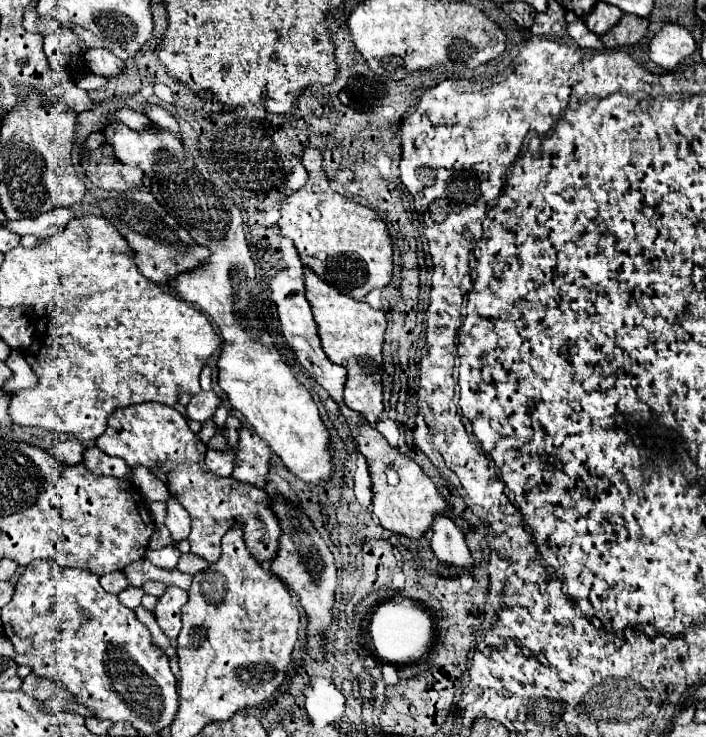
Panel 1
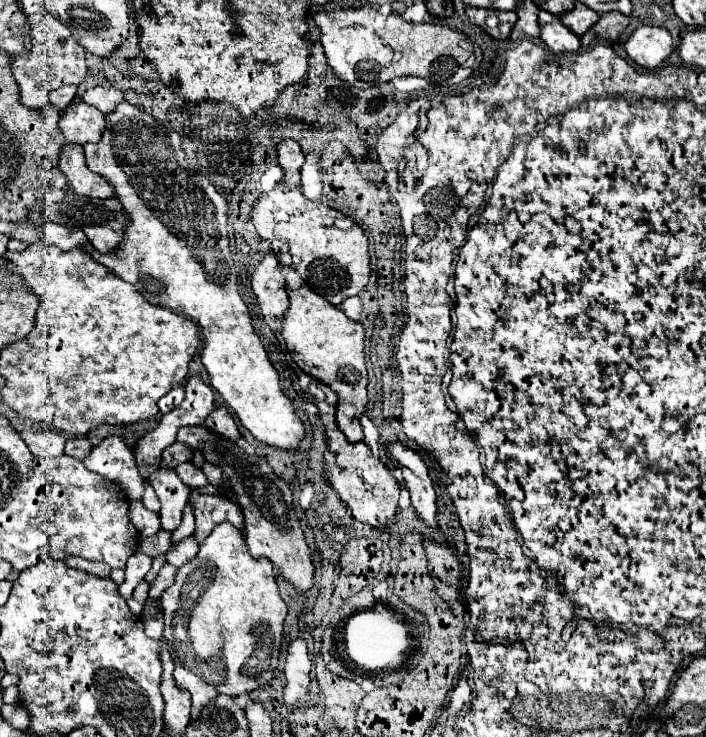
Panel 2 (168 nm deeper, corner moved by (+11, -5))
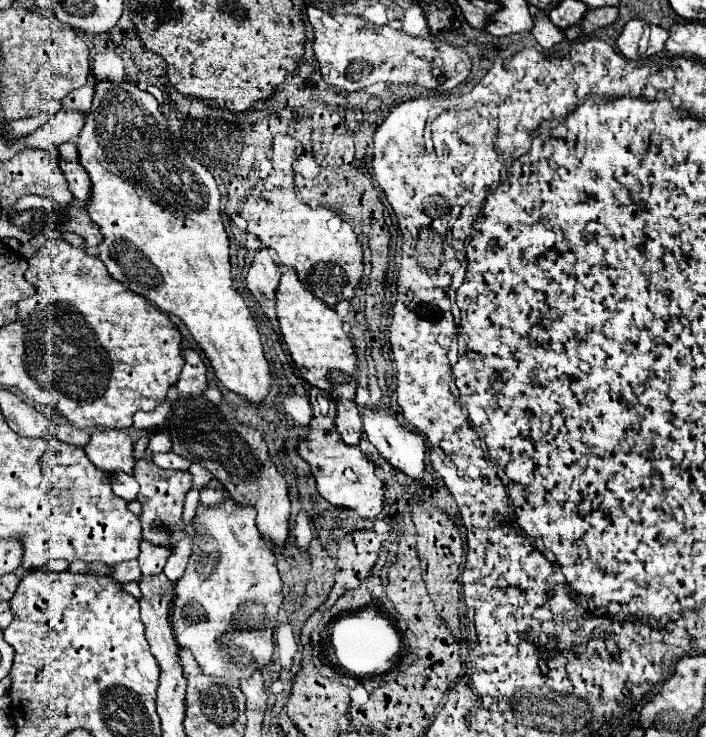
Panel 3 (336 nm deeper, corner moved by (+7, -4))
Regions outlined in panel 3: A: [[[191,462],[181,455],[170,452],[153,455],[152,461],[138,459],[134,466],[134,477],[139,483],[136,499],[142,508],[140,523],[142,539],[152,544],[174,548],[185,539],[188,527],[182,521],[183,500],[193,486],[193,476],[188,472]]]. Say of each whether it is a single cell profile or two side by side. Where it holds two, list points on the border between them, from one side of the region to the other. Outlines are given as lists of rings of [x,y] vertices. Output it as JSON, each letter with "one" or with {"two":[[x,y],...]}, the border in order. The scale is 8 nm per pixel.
{"A":{"two":[[151,461],[160,467],[187,470]]}}

